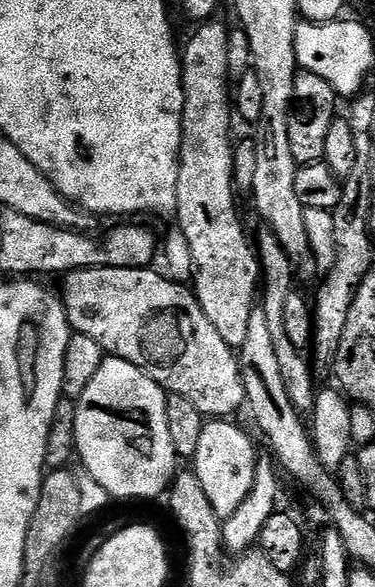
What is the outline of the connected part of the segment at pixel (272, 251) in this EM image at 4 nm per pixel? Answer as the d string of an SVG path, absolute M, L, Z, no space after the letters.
M270 231L263 232L261 238L257 241L257 249L255 245L255 257L261 260L261 273L259 269L259 277L265 280L265 298L260 298L259 307L266 315L267 327L270 331L270 338L273 342L275 356L279 362L279 372L283 375L283 387L287 389L287 399L291 401L294 408L301 415L308 415L313 412L313 404L317 398L318 386L313 386L315 380L312 372L312 366L308 360L303 358L302 350L295 347L295 343L291 343L291 339L287 336L287 329L283 322L283 307L286 306L287 299L295 292L293 285L293 271L291 269L291 259L285 254L278 239Z

